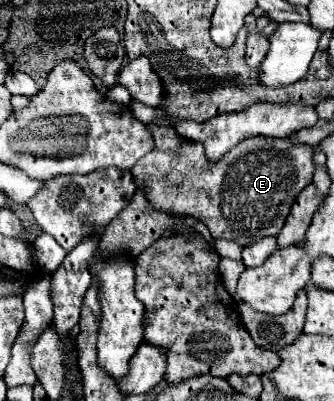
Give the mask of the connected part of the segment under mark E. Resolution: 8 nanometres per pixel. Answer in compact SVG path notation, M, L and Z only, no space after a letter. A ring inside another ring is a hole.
M248 137L234 145L220 161L208 161L204 153L204 145L184 139L176 153L168 151L150 151L146 153L134 167L132 175L136 187L142 189L156 211L176 213L176 215L190 215L202 221L212 237L236 241L238 245L246 247L264 237L278 235L296 195L312 183L314 175L314 149L310 145L296 145L288 139L272 139L272 137Z

